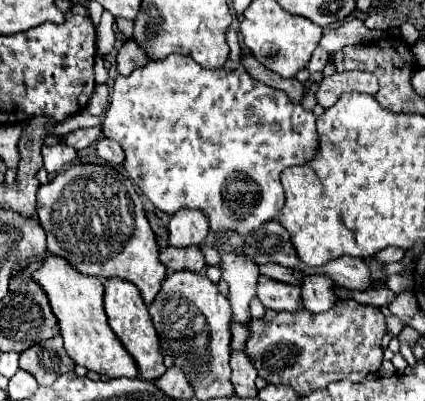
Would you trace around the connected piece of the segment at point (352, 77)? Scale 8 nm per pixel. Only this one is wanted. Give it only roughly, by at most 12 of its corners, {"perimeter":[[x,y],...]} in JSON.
{"perimeter":[[334,72],[320,82],[316,100],[330,108],[344,92],[376,94],[368,72]]}

